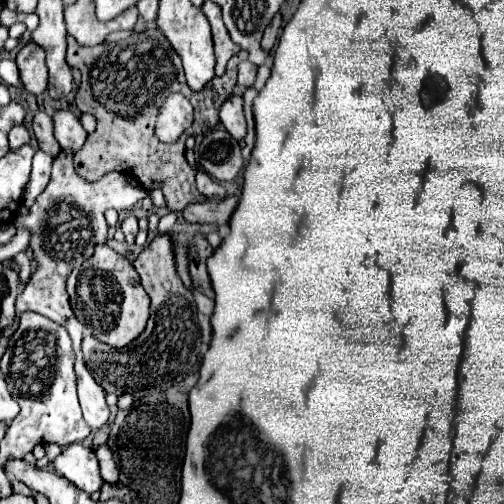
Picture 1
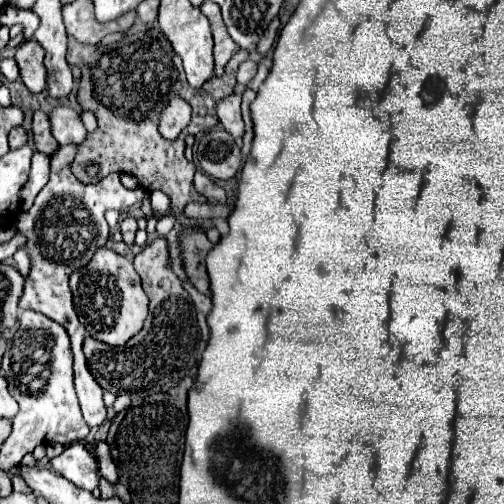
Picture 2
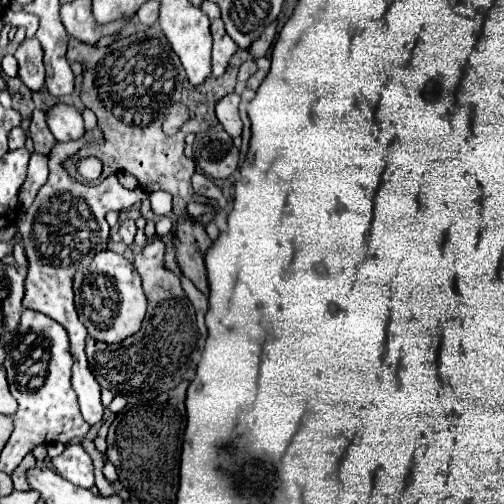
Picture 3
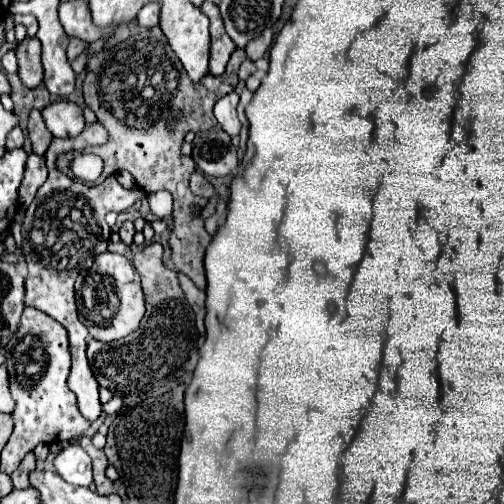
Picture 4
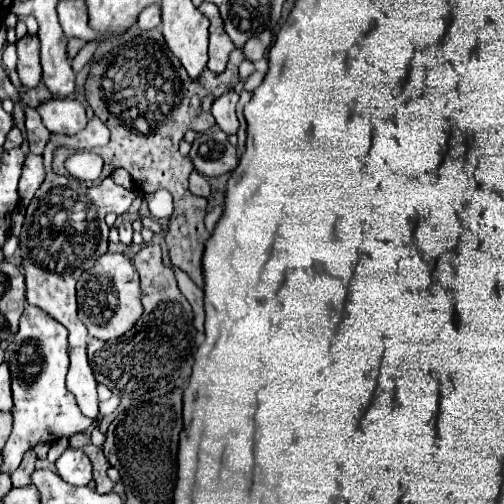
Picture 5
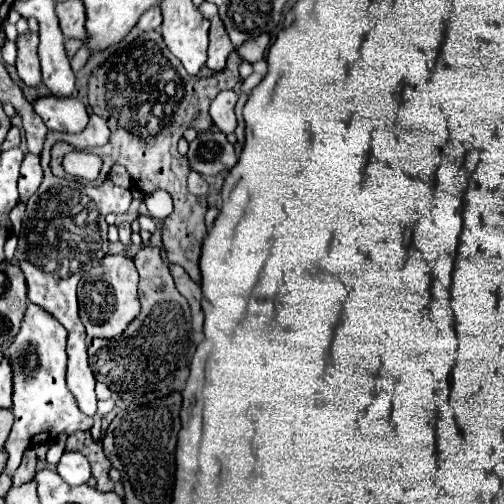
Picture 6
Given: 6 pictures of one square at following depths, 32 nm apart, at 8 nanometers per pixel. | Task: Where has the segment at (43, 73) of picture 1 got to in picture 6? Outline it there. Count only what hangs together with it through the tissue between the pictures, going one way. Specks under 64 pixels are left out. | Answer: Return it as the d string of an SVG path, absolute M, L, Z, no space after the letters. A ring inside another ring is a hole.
M36 32L20 34L16 40L16 46L18 46L16 70L20 80L26 86L38 86L42 80L40 62L38 62L38 34Z

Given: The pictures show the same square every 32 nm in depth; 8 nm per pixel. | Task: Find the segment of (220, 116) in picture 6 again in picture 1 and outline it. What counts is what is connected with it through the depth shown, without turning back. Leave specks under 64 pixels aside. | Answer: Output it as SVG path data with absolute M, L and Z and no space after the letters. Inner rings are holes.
M230 96L220 108L220 122L236 138L244 140L246 136L246 118L244 118L244 100L242 96Z

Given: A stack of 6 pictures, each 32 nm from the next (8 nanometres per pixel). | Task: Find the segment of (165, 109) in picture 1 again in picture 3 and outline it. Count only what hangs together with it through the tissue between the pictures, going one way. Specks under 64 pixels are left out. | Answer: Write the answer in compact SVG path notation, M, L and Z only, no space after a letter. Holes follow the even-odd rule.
M174 102L166 108L166 116L162 122L162 130L166 136L174 136L188 122L188 108L182 102Z

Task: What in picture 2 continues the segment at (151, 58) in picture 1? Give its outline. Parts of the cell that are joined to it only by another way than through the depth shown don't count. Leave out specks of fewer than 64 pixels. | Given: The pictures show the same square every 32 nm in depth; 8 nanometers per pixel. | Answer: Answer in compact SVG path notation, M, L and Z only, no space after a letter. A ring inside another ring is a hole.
M158 26L148 28L138 34L130 34L120 40L120 44L110 46L86 46L78 40L68 38L68 54L66 60L70 66L78 66L82 70L82 82L78 90L78 104L82 110L90 110L98 118L96 132L88 134L84 144L78 148L76 158L72 162L72 172L84 180L86 184L96 178L104 178L112 172L126 172L138 178L140 186L148 192L162 190L170 198L170 212L182 214L188 202L206 202L202 194L194 188L194 164L184 158L184 138L188 134L200 134L218 124L216 106L234 92L236 72L240 62L248 60L248 52L238 50L228 66L224 76L210 78L200 90L190 88L186 82L182 60L172 50L164 34ZM106 56L106 62L102 58ZM102 66L106 66L106 76L102 78ZM102 78L102 82L96 82ZM232 84L232 90L230 90ZM106 92L106 96L102 96ZM168 96L184 96L192 106L192 124L180 134L178 140L168 142L160 140L156 132L156 120L160 120L160 108L168 102ZM98 164L98 176L88 176L84 166Z

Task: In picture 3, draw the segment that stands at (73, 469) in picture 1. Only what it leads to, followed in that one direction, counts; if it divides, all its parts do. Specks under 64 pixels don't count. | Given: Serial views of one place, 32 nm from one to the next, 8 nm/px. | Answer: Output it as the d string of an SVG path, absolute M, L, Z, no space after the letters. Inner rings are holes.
M68 444L60 456L52 458L52 468L62 478L66 478L68 482L72 482L80 488L92 488L94 486L92 458L82 448L82 444Z

